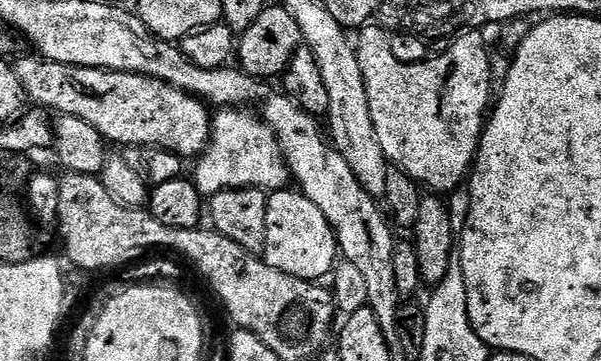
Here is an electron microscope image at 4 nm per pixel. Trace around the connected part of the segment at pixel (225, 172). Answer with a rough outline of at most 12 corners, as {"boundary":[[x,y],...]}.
{"boundary":[[221,107],[191,180],[202,195],[262,188],[283,161],[260,116]]}

